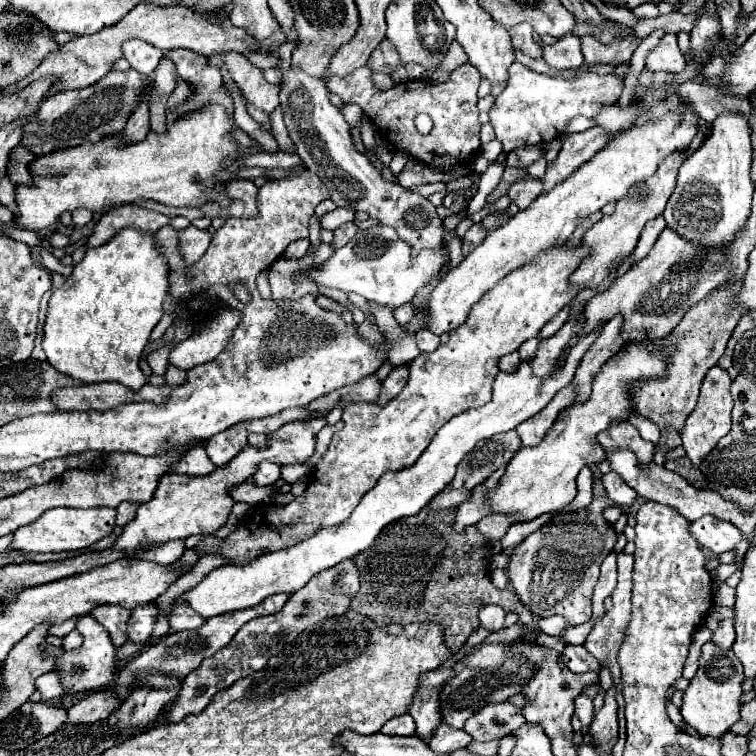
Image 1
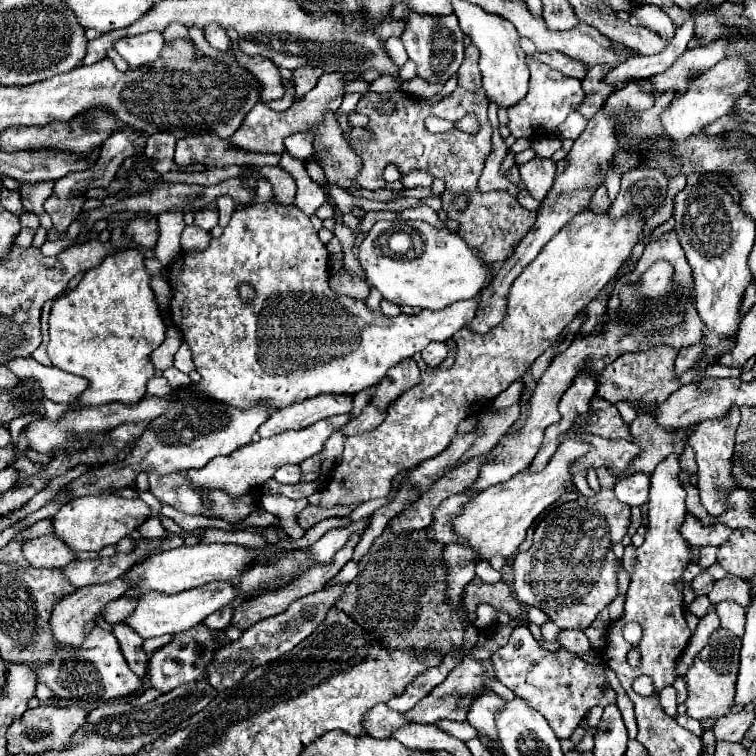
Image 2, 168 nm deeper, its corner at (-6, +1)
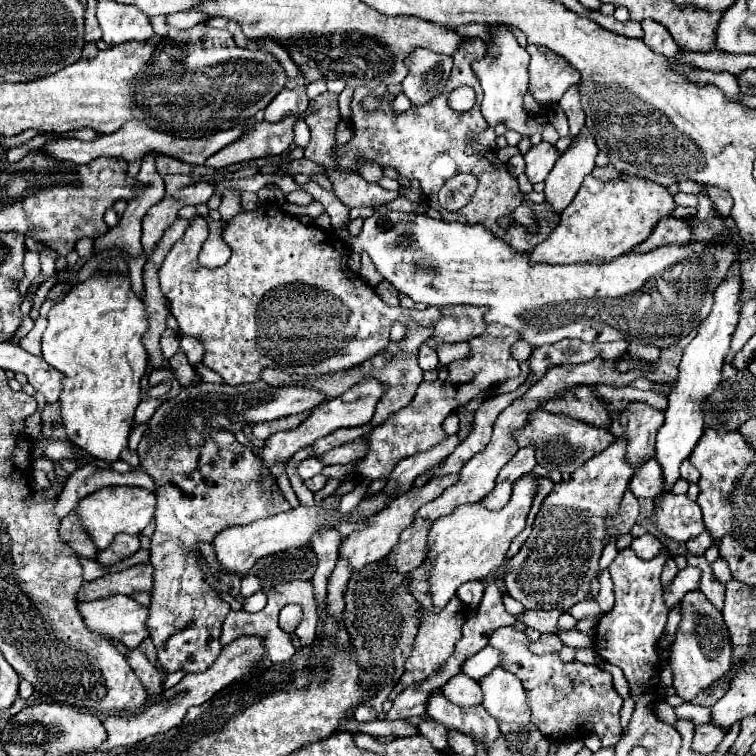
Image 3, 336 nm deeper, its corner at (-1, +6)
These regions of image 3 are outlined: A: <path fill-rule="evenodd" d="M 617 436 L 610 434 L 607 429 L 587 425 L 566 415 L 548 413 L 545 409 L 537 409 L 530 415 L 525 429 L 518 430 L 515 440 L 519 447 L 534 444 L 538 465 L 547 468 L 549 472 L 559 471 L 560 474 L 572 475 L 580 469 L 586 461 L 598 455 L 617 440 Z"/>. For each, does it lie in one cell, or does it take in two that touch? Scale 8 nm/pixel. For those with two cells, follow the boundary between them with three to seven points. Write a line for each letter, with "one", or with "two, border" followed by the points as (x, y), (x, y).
A: one

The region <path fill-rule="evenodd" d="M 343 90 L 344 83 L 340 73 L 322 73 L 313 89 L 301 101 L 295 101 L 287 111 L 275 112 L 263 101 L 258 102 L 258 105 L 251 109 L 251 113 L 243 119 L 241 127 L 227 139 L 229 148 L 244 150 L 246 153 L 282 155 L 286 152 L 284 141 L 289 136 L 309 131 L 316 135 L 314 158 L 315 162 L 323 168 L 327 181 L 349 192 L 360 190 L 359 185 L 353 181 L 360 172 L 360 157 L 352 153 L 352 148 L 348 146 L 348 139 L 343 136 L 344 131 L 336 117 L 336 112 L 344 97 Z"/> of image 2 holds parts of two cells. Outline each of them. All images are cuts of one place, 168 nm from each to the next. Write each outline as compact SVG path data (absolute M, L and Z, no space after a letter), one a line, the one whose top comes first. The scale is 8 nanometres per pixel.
M322 73L321 78L308 94L295 101L287 111L275 112L265 103L258 102L251 113L243 119L241 127L227 139L229 148L244 150L246 153L269 153L282 155L286 152L284 141L292 134L306 132L317 127L330 113L336 113L342 104L344 83L340 73Z
M330 113L320 125L309 129L310 133L316 135L315 162L323 168L328 182L349 192L358 191L360 187L353 180L360 172L360 157L352 153L337 121L336 113Z

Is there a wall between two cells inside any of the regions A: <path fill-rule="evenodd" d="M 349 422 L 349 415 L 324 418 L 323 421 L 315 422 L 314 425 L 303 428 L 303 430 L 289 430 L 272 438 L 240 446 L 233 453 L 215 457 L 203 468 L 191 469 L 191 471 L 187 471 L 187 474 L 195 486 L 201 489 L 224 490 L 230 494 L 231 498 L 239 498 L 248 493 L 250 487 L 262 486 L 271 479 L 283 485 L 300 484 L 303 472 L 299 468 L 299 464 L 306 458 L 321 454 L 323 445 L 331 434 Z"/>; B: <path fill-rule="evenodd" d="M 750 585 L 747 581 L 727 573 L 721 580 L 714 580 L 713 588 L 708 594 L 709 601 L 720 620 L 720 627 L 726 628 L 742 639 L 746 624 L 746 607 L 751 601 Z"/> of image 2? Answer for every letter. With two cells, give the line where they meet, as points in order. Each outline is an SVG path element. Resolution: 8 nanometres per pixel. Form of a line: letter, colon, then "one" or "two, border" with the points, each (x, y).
A: two, border (298, 465), (293, 463), (282, 465), (274, 473), (273, 478)
B: two, border (714, 605), (723, 598), (731, 598), (745, 607)

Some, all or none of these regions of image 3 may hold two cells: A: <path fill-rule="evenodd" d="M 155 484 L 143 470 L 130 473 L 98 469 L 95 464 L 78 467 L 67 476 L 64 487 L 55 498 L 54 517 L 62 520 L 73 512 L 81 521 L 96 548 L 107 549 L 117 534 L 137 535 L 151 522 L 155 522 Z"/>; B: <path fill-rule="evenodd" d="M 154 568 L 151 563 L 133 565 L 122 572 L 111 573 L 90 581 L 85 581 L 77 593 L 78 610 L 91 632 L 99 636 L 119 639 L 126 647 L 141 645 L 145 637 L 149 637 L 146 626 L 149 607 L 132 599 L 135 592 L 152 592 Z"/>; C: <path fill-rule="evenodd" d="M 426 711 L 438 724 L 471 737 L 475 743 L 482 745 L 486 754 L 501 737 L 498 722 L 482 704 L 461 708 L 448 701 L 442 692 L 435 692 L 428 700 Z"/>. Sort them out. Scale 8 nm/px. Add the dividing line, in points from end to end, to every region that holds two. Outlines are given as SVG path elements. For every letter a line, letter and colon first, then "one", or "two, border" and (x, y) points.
A: two, border (154, 492), (141, 486), (102, 486), (84, 496), (73, 507), (73, 511)
B: two, border (130, 596), (119, 593), (79, 602)
C: one

